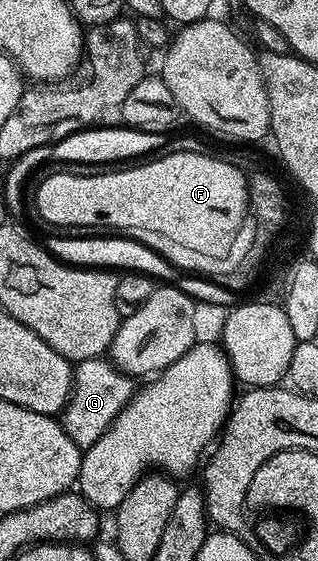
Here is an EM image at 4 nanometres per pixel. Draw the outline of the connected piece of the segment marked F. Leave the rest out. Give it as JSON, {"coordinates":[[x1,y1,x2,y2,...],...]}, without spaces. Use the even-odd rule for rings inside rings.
{"coordinates":[[194,150,170,153,151,157,141,164,111,169,114,170,111,174,50,174,39,184,34,194,34,206,39,216,54,226,111,226,114,229,111,231,136,238,152,250,165,251,179,268,197,258,202,266,218,262,222,257,223,261,228,254,226,246,235,245,234,237,237,234,239,237,248,218,246,206,249,207,251,201,247,175,235,163,233,166,210,154,197,154]]}

